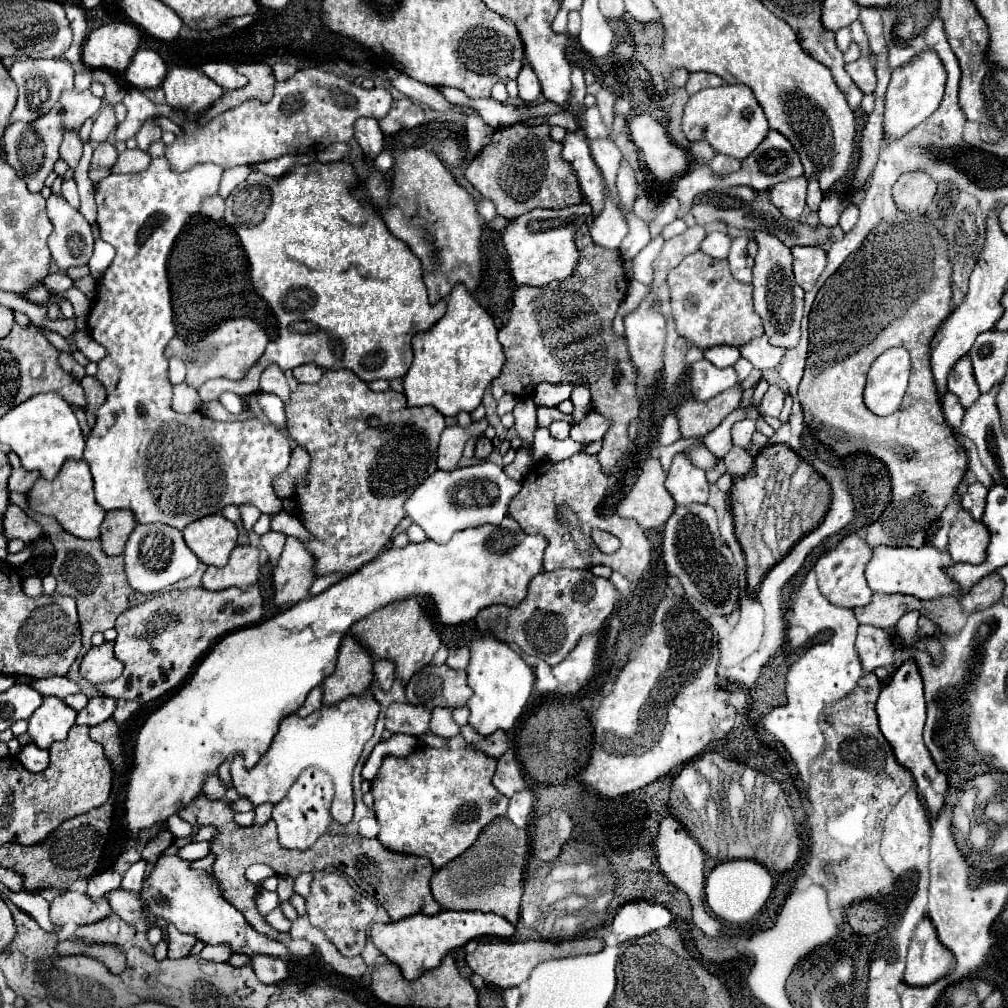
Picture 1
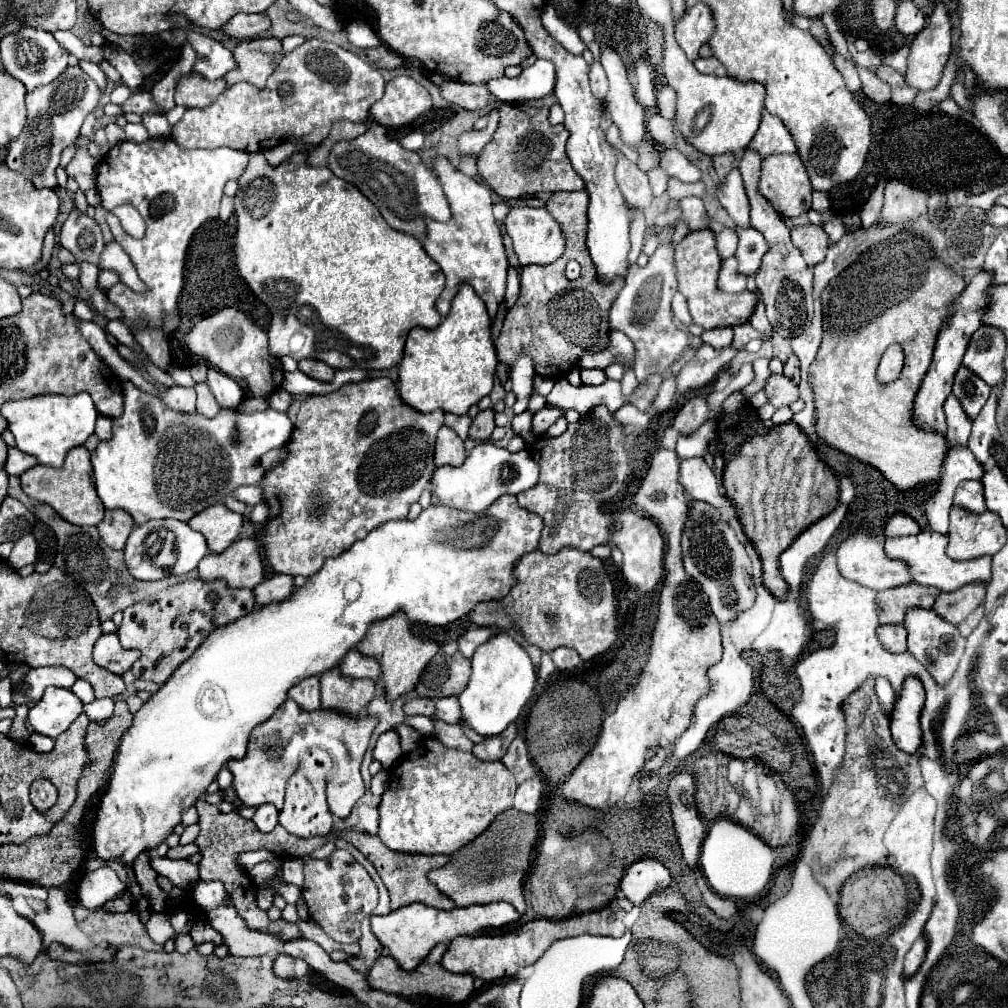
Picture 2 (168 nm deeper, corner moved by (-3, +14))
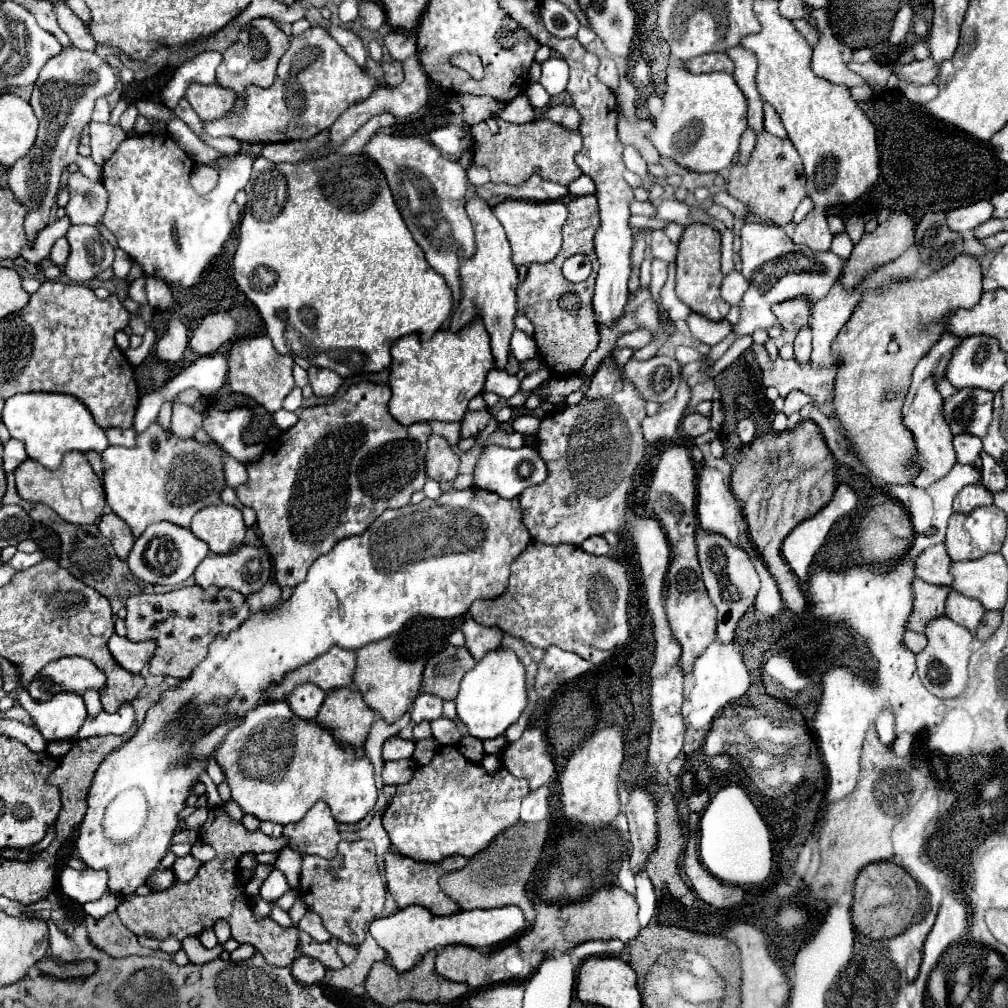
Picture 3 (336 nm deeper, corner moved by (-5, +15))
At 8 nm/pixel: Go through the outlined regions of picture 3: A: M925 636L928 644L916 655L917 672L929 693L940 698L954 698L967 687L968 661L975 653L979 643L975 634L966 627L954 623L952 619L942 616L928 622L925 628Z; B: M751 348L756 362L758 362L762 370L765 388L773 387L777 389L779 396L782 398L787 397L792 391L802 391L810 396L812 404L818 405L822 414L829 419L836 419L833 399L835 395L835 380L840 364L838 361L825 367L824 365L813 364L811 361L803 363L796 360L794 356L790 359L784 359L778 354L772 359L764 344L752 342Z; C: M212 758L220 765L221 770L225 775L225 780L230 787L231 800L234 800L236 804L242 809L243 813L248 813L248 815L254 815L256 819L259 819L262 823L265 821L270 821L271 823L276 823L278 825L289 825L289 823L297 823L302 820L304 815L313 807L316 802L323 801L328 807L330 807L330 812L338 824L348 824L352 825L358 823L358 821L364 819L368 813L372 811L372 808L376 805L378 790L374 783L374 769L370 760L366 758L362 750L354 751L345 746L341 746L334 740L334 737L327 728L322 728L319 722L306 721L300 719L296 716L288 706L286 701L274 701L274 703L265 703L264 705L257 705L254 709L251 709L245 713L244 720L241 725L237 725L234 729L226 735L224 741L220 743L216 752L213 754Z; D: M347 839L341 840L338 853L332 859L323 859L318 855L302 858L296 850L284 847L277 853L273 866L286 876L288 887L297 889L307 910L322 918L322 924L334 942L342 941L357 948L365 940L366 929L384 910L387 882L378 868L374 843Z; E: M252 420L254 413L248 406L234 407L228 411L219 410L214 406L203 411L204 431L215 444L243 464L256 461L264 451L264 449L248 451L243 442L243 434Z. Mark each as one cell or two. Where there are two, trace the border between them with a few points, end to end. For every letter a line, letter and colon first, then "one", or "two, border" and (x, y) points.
A: one
B: one
C: one
D: two, border (303, 858), (300, 865), (297, 888)
E: one

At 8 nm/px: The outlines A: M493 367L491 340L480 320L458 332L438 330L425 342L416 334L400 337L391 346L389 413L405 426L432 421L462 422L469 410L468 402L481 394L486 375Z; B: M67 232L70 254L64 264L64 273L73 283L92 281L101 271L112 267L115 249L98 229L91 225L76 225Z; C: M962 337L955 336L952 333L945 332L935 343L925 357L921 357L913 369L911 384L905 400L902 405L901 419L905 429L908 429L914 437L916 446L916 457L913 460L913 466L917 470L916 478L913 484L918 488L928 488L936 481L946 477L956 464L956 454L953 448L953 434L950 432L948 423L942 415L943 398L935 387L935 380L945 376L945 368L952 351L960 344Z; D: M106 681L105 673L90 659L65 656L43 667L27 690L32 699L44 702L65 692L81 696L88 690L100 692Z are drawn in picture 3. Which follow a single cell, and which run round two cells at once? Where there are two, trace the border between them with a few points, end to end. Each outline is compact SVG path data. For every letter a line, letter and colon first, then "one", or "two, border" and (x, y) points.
A: one
B: one
C: one
D: one

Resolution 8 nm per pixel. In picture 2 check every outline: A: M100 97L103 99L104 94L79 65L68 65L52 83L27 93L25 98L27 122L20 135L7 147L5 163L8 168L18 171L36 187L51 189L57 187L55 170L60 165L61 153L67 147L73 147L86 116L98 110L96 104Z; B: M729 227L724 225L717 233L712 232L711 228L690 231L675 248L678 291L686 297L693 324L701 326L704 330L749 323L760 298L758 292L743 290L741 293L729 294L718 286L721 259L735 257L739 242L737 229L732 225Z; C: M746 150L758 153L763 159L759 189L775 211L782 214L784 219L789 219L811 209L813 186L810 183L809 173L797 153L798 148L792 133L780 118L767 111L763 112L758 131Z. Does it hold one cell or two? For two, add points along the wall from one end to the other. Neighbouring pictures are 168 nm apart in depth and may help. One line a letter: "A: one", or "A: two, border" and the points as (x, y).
A: one
B: two, border (715, 233), (715, 248), (721, 258)
C: two, border (796, 153), (774, 153), (767, 155), (763, 159)

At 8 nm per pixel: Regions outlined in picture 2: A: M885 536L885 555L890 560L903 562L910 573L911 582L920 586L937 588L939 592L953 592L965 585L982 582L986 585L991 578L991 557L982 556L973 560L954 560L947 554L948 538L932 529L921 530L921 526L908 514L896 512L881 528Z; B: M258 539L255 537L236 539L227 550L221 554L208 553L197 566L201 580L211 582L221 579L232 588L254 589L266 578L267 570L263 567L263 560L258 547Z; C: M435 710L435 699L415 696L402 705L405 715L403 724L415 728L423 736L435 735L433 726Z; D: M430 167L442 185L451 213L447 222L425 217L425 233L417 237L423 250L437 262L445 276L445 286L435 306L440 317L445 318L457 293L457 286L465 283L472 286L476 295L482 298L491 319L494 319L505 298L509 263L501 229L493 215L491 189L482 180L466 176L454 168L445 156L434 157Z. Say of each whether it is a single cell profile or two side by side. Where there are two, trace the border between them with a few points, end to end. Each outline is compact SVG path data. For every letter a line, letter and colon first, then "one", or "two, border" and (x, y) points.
A: two, border (922, 530), (913, 535), (887, 537), (885, 539)
B: one
C: two, border (405, 716), (423, 714), (432, 718)
D: one

